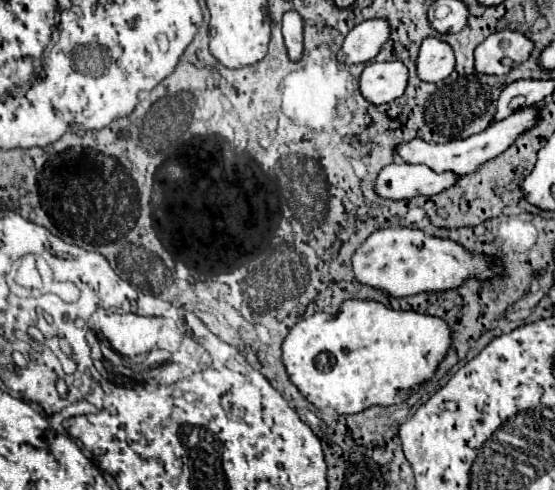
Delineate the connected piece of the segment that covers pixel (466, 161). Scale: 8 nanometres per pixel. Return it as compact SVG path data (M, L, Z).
M530 107L530 109L518 109L516 113L512 113L508 119L504 121L496 121L492 123L488 129L484 129L482 133L478 135L472 135L468 139L460 139L460 141L448 141L448 143L428 143L424 139L412 139L412 141L404 141L400 145L396 145L394 153L398 157L402 157L404 163L410 163L410 165L418 165L418 163L424 163L428 165L432 171L436 173L446 173L446 171L452 171L454 175L468 175L468 173L474 173L480 165L484 165L486 161L498 157L502 151L506 151L518 137L518 133L524 133L526 129L530 129L530 125L534 125L534 109L536 107Z

